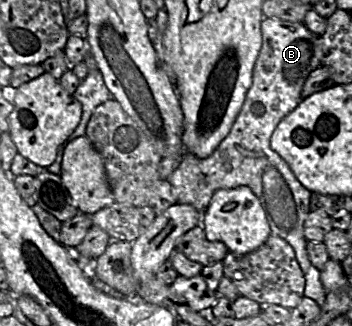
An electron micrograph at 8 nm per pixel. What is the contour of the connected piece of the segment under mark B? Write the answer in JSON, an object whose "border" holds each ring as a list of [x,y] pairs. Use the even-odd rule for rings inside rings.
{"border":[[[264,17],[264,19],[262,20],[261,23],[261,32],[262,32],[262,47],[260,50],[260,53],[258,55],[258,58],[256,60],[254,69],[253,69],[253,75],[252,75],[252,85],[250,87],[250,89],[248,90],[246,97],[245,97],[245,101],[243,103],[243,106],[229,132],[229,134],[226,136],[226,138],[219,144],[219,146],[217,147],[217,149],[212,153],[212,155],[210,155],[208,158],[205,159],[200,159],[197,158],[196,156],[192,155],[192,154],[187,154],[185,153],[179,162],[179,165],[177,166],[177,168],[169,175],[169,177],[166,179],[169,181],[171,188],[172,188],[172,193],[176,199],[176,204],[189,204],[192,205],[197,211],[199,211],[201,214],[203,214],[203,212],[207,209],[211,198],[213,196],[213,194],[219,190],[219,189],[232,189],[232,188],[236,188],[238,186],[248,186],[249,188],[251,188],[251,190],[253,191],[253,193],[257,196],[257,198],[259,199],[259,202],[261,203],[263,210],[265,212],[267,221],[269,223],[270,226],[270,230],[271,230],[271,234],[278,236],[282,239],[284,239],[285,241],[287,241],[291,247],[293,248],[297,261],[304,273],[305,276],[305,288],[304,288],[304,297],[313,299],[314,301],[316,301],[316,303],[321,307],[326,300],[326,294],[327,291],[324,288],[321,279],[320,279],[320,270],[318,270],[317,268],[315,268],[308,257],[307,254],[307,250],[306,250],[306,244],[307,244],[307,240],[305,238],[304,235],[304,223],[305,220],[308,216],[308,214],[310,213],[311,209],[310,209],[310,198],[311,198],[311,193],[307,188],[305,188],[300,182],[299,180],[296,178],[296,176],[294,175],[294,173],[292,172],[292,170],[290,169],[289,165],[286,163],[286,161],[278,154],[276,153],[270,146],[270,142],[271,142],[271,137],[272,134],[274,133],[276,127],[278,126],[278,124],[281,122],[281,120],[286,117],[288,114],[290,114],[294,109],[296,109],[296,107],[298,107],[298,105],[301,103],[302,101],[302,97],[301,97],[301,92],[302,92],[302,88],[303,85],[305,83],[305,81],[307,80],[307,78],[309,77],[310,73],[313,72],[315,69],[317,69],[318,67],[320,67],[322,65],[323,62],[323,43],[322,43],[322,38],[319,35],[314,34],[313,32],[311,32],[310,30],[308,30],[308,28],[300,22],[289,22],[289,21],[284,21],[284,20],[280,20],[277,18],[267,18]]]}

